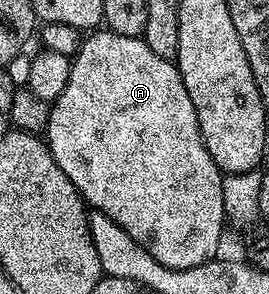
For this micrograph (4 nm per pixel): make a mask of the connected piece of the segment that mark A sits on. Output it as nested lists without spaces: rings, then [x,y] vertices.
[[[96,31],[85,36],[80,43],[80,50],[71,58],[70,79],[66,83],[66,91],[58,95],[56,101],[51,102],[50,123],[46,130],[48,149],[54,155],[54,163],[66,171],[70,183],[80,192],[80,196],[92,209],[102,211],[114,219],[124,228],[137,243],[158,263],[162,263],[171,269],[189,269],[195,265],[201,265],[213,260],[220,249],[220,240],[226,230],[226,218],[224,216],[224,204],[222,203],[222,183],[225,174],[210,159],[210,151],[206,151],[202,131],[198,123],[198,115],[194,111],[194,103],[190,103],[190,91],[186,91],[186,83],[182,83],[182,75],[179,68],[173,62],[162,59],[162,55],[154,55],[148,44],[138,37],[127,37],[107,31]]]

